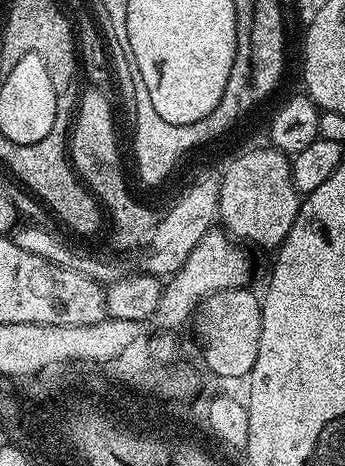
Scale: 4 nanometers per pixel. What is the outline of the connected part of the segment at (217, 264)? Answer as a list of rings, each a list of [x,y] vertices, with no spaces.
[[[213,230],[204,235],[202,242],[198,242],[198,246],[190,250],[190,258],[186,258],[183,266],[177,272],[173,272],[163,285],[154,317],[154,324],[160,327],[158,329],[168,334],[175,333],[175,328],[180,328],[183,324],[185,327],[191,321],[205,296],[225,292],[228,288],[245,287],[252,276],[252,260],[243,250],[245,251],[223,230]]]

